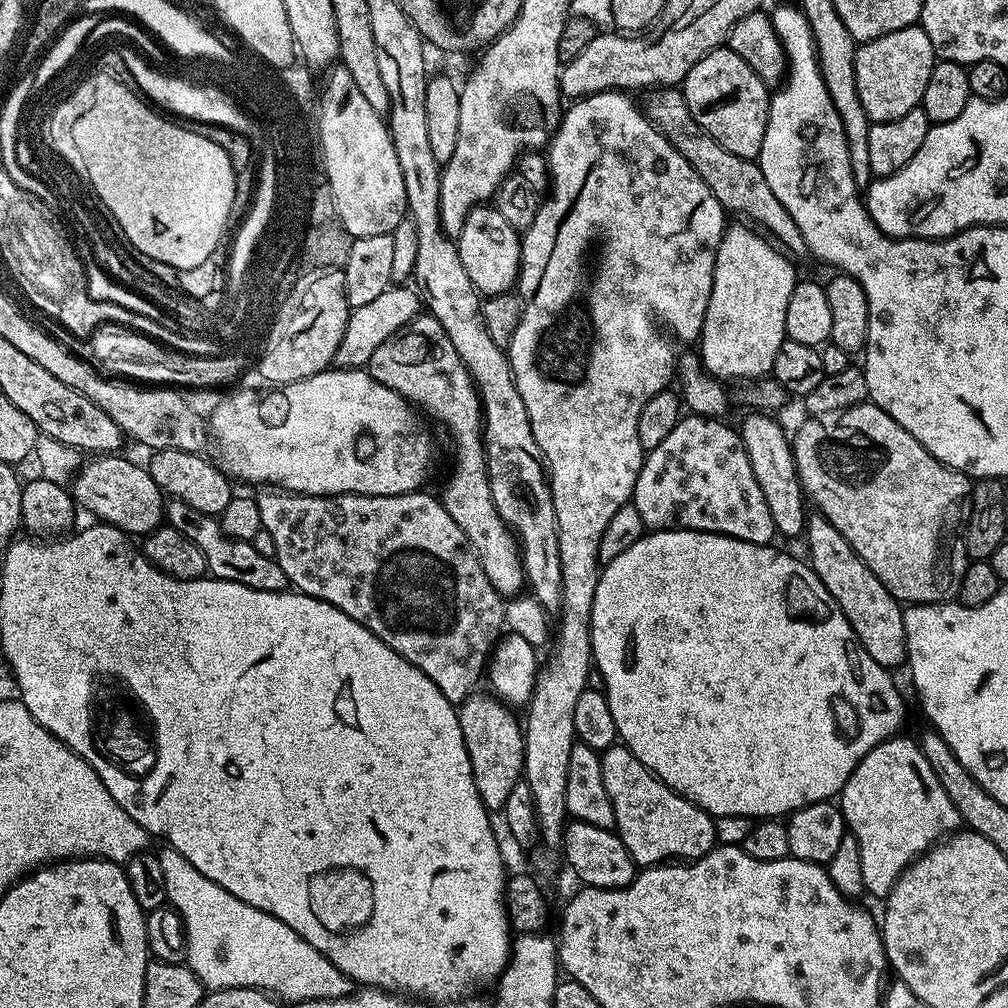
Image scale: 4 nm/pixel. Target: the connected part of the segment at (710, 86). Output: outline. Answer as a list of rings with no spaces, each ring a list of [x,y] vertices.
[[[721,46],[706,53],[690,74],[686,74],[682,91],[694,121],[706,134],[710,134],[730,154],[753,161],[759,157],[768,125],[770,90],[732,48]]]

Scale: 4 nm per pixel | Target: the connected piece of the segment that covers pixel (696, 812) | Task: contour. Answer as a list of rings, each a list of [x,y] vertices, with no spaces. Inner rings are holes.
[[[623,743],[605,748],[600,753],[600,761],[602,782],[606,785],[606,794],[610,794],[610,806],[614,806],[614,831],[632,855],[633,864],[691,862],[717,847],[715,819],[663,784]]]

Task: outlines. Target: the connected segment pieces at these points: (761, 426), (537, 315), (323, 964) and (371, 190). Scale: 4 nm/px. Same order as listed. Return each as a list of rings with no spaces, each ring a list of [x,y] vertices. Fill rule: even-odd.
[[[752,414],[756,416],[748,416],[744,420],[744,425],[739,425],[738,431],[746,454],[750,458],[750,466],[754,470],[754,478],[758,478],[758,486],[762,490],[762,494],[766,498],[766,506],[770,506],[770,514],[772,515],[772,527],[777,533],[780,532],[784,536],[800,536],[803,537],[806,532],[806,511],[804,512],[804,504],[806,505],[806,493],[800,487],[800,475],[796,472],[796,460],[792,457],[792,446],[790,443],[789,433],[784,433],[784,428],[775,420],[772,414]]]
[[[613,90],[598,92],[575,101],[572,109],[563,113],[560,127],[546,148],[550,191],[541,203],[534,222],[522,234],[520,241],[520,278],[518,281],[518,296],[523,301],[520,310],[520,320],[513,332],[512,341],[506,349],[508,361],[512,363],[512,373],[518,386],[518,394],[522,394],[522,402],[528,411],[530,426],[538,446],[542,446],[542,454],[546,461],[546,471],[552,485],[552,501],[556,515],[556,533],[560,547],[560,565],[562,566],[562,590],[560,591],[560,606],[558,617],[560,625],[555,625],[554,639],[551,641],[552,653],[548,661],[543,661],[542,667],[536,673],[536,684],[532,688],[532,699],[526,705],[528,717],[523,717],[524,729],[524,774],[522,779],[530,786],[530,794],[534,794],[534,811],[536,811],[536,831],[539,843],[559,845],[564,838],[566,821],[569,819],[566,810],[566,770],[570,770],[570,750],[578,743],[574,730],[574,706],[578,706],[578,694],[589,687],[588,671],[594,668],[592,658],[592,603],[596,587],[600,581],[602,563],[599,556],[599,544],[607,524],[618,513],[620,507],[629,503],[632,492],[636,489],[638,474],[644,465],[646,449],[638,442],[638,418],[642,414],[642,406],[654,394],[665,391],[673,383],[676,371],[678,348],[675,348],[662,333],[656,329],[656,320],[669,324],[684,340],[695,341],[699,337],[704,319],[706,306],[710,302],[710,290],[714,282],[714,262],[720,239],[724,237],[726,227],[726,211],[718,198],[711,193],[710,187],[695,172],[690,164],[671,145],[645,116],[643,107],[632,101],[627,91]]]
[[[170,846],[159,849],[162,878],[166,878],[167,903],[184,919],[188,943],[186,961],[205,989],[261,988],[281,1001],[342,998],[354,991],[354,982],[330,958],[318,954],[306,938],[299,936],[286,922],[234,898],[222,886],[210,882]]]
[[[336,66],[327,73],[320,94],[320,126],[322,149],[327,152],[323,175],[328,175],[326,186],[332,191],[342,226],[354,238],[370,234],[391,234],[398,225],[405,223],[408,203],[406,186],[402,182],[402,166],[398,166],[398,154],[394,154],[392,133],[389,132],[385,117],[378,115],[358,90],[350,70]]]

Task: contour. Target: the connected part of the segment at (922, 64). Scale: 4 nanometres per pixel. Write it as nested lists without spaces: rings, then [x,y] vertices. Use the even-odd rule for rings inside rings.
[[[922,26],[894,30],[885,36],[863,41],[856,50],[854,74],[858,82],[858,98],[862,98],[869,120],[878,124],[890,122],[921,107],[926,82],[930,82],[930,74],[937,62],[936,51]]]

